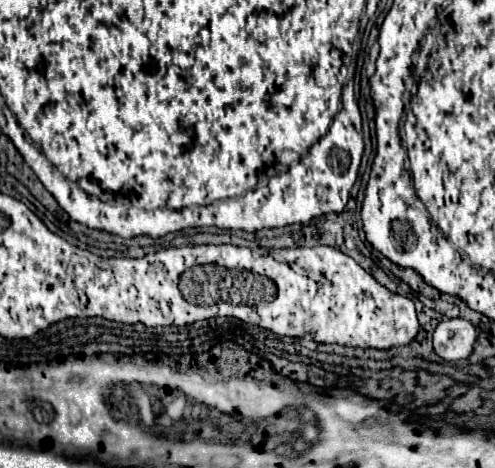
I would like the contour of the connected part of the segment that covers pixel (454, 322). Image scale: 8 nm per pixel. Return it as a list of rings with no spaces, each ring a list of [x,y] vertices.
[[[452,318],[440,322],[435,329],[434,351],[444,360],[460,360],[472,354],[476,330],[468,320]]]

